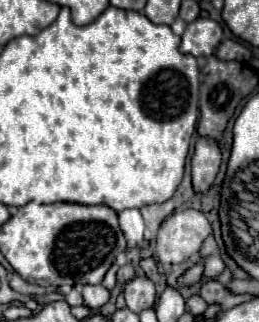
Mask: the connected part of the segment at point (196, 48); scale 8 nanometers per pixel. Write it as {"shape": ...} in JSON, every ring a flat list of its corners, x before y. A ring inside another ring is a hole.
{"shape":[[199,17,191,21,181,37,181,53,189,53,195,57,209,57,215,53,217,45,223,39,223,27,209,19,209,17]]}

